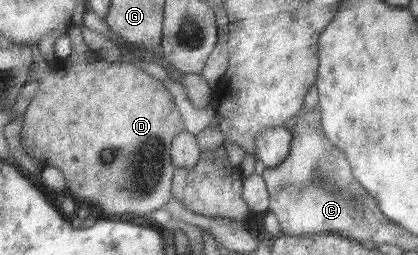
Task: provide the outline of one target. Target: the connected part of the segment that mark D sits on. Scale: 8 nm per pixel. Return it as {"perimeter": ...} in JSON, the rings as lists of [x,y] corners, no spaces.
{"perimeter":[[[87,42],[80,47],[80,55],[74,53],[70,59],[68,59],[68,65],[65,65],[64,69],[55,68],[54,63],[46,61],[42,57],[42,53],[38,52],[36,57],[36,75],[38,79],[42,81],[42,88],[34,102],[29,107],[29,110],[25,114],[25,122],[23,125],[23,146],[27,150],[27,153],[35,156],[43,161],[48,166],[56,166],[67,175],[68,181],[72,191],[76,197],[86,197],[86,199],[92,199],[94,203],[100,205],[102,211],[108,211],[110,215],[126,215],[126,213],[136,213],[136,215],[146,215],[150,217],[151,213],[158,211],[158,209],[167,208],[168,203],[172,201],[172,197],[175,195],[175,175],[179,170],[175,164],[174,156],[172,155],[174,142],[180,135],[184,134],[187,127],[187,120],[183,115],[183,111],[180,109],[179,103],[176,101],[175,95],[172,91],[168,90],[168,86],[161,79],[158,79],[155,75],[148,73],[144,68],[134,64],[132,61],[126,59],[122,61],[111,62],[103,59],[92,60],[93,49],[87,44]]]}

